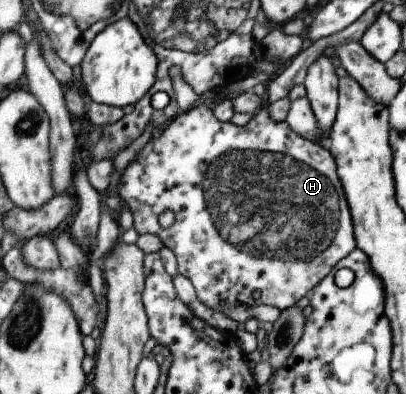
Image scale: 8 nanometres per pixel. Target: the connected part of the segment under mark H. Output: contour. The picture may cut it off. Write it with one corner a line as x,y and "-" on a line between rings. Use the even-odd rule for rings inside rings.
200,101
200,103
195,104
193,108
187,111
181,111
177,116
173,117
165,127
161,129
162,133
160,137
154,138
151,137
149,141
141,148
141,150
137,153
136,157
133,161
127,165
124,169
123,173
120,174
120,181
118,184
118,196
120,196
125,203
130,206
132,210
133,218
134,218
134,227
137,230
139,235
146,235
147,233
152,235
157,235
161,242
167,248
171,248
173,254
175,254
175,258
177,259
178,264
178,272
184,274
189,280
191,284
193,284
194,289
196,290
196,295
198,299
206,304
209,308
219,309
220,306
223,306
225,309
232,309
233,307
256,307
261,305
269,305
275,308
278,308
280,311
289,308
290,306
295,305
300,298
303,296
307,296
310,294
311,290
317,286
323,278
325,278
333,267
342,259
345,258
348,254
351,254
352,250
355,250
356,247
356,238
354,233
353,219
352,214
350,213
350,208
348,202
345,198
345,191
343,190
343,185
341,184
339,175
336,171
336,164
333,156
331,156
330,150
326,146
318,145
317,143
311,142
310,140
304,139
300,134
297,134
290,126
287,124
287,121
279,121
277,122
275,119
272,119
268,114
267,106
264,105
260,108
251,118
245,126
235,125
231,121
221,122
213,113
213,110
209,109
209,106
206,106
205,103
-
164,210
172,210
176,216
175,222
168,229
163,229
158,224
159,214

